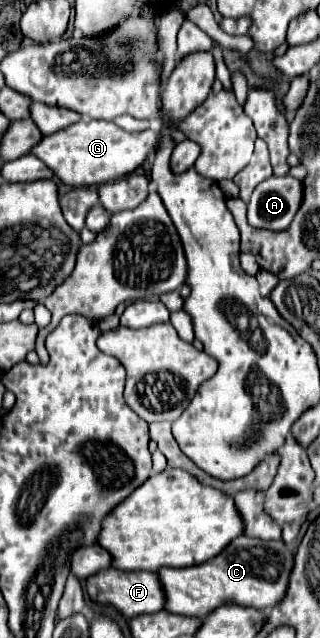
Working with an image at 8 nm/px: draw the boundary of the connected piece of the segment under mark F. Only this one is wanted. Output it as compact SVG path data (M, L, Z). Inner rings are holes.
M119 569L99 571L85 581L85 591L93 603L109 605L127 619L141 613L157 613L163 609L163 589L159 585L157 573L149 571L119 571Z

